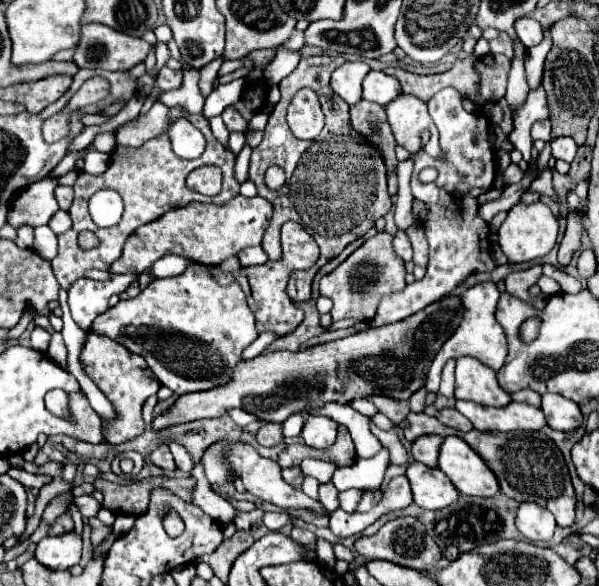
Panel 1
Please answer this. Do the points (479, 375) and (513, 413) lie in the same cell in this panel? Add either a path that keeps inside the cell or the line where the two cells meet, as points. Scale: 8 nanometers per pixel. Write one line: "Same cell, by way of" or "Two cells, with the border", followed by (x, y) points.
Two cells, with the border (455, 399), (472, 401), (476, 404), (480, 404), (480, 406), (489, 406), (496, 408), (508, 406), (508, 404), (510, 404), (510, 402), (513, 401)

